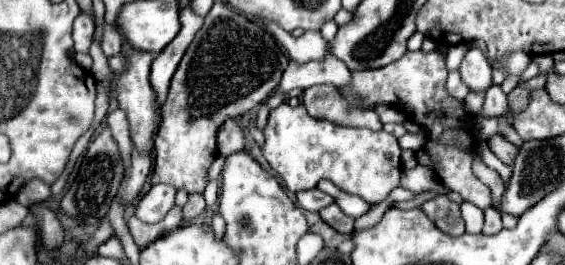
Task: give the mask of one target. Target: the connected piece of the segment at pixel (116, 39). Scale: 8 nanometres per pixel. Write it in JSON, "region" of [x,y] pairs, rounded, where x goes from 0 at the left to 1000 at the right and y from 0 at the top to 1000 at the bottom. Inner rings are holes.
{"region":[[[186,91],[186,128],[182,128],[179,181],[182,181],[186,211],[207,211],[218,189],[218,143],[214,143],[214,128],[200,98],[193,98],[193,91]]]}

